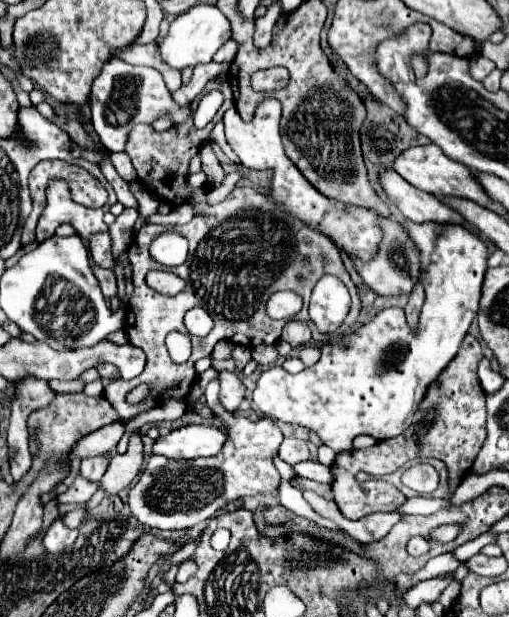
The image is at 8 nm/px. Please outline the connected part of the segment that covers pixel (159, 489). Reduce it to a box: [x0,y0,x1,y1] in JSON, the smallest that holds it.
[128,381,284,529]

